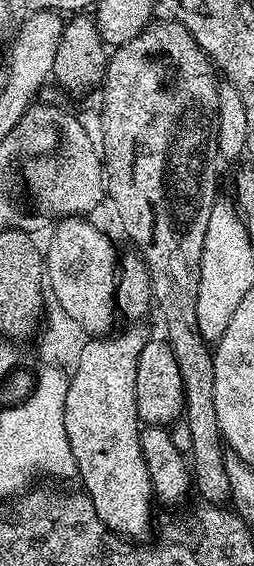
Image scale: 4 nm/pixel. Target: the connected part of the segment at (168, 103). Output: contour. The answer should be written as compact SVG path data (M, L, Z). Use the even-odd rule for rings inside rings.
M172 19L158 20L151 23L139 35L135 35L127 43L116 46L108 58L103 86L105 94L101 97L101 137L99 133L99 145L103 150L103 172L105 174L105 187L108 200L113 200L117 208L117 217L125 228L127 236L133 240L132 248L140 253L145 260L145 267L149 270L149 282L153 288L152 304L161 312L161 321L165 324L164 340L168 341L171 351L175 355L175 363L179 363L179 375L183 375L183 391L185 392L185 407L183 410L183 423L191 427L191 481L201 492L200 500L210 505L220 506L230 500L229 480L227 479L227 467L225 466L226 448L221 440L221 428L219 427L219 415L215 415L215 371L213 370L213 349L207 344L205 336L199 331L199 275L201 274L201 256L203 255L203 239L207 239L207 219L211 219L213 206L219 200L217 194L217 169L213 163L217 153L217 90L219 77L215 72L215 66L199 47L199 43L177 21Z

